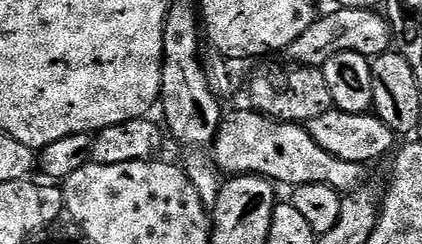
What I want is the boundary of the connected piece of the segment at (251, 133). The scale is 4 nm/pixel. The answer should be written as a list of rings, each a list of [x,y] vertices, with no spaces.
[[[251,108],[236,110],[221,121],[216,141],[210,147],[210,157],[221,175],[255,174],[257,178],[267,178],[269,182],[287,188],[326,184],[341,192],[351,192],[363,183],[360,181],[364,178],[365,170],[359,162],[338,160],[330,156],[326,148],[318,148],[303,125],[279,122]]]

